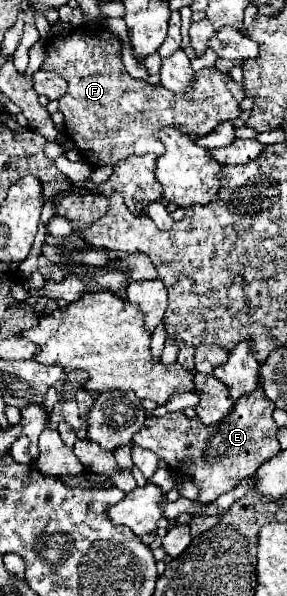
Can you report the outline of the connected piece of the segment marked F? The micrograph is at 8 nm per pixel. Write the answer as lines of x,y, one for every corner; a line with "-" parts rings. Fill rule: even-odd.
82,25
68,35
56,35
46,45
42,69
68,81
68,91
59,99
64,133
90,165
116,165
128,155
160,155
164,153
164,145
156,137
160,129
178,127
184,133
202,137
216,125
234,121
242,113
228,89
228,81
232,81
230,73
222,73
218,67
196,71
186,93
172,93
162,85
148,85
144,79
134,79
124,71
122,43
110,39
110,31
96,25

